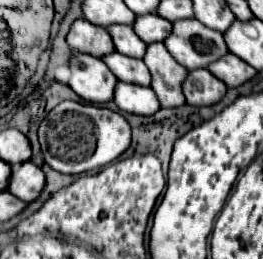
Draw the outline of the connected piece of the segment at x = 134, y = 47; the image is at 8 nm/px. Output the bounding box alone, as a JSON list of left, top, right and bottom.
[109,25,147,57]

